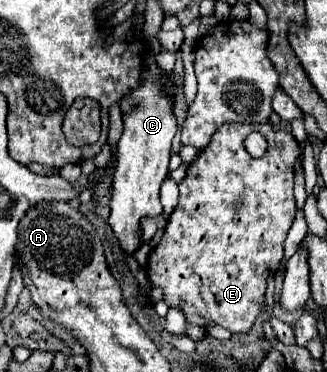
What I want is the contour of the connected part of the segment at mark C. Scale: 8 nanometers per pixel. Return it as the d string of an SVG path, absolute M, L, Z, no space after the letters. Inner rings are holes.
M148 60L142 82L134 90L132 96L120 100L120 106L124 110L124 132L116 148L116 168L114 168L114 180L112 180L112 192L110 192L110 226L120 242L120 248L124 254L134 256L134 252L142 246L142 232L140 232L140 220L146 216L160 216L162 204L160 204L160 186L168 176L168 160L170 160L170 144L176 134L176 118L172 112L172 104L164 94L160 94L160 78L166 72L156 68L154 60Z

